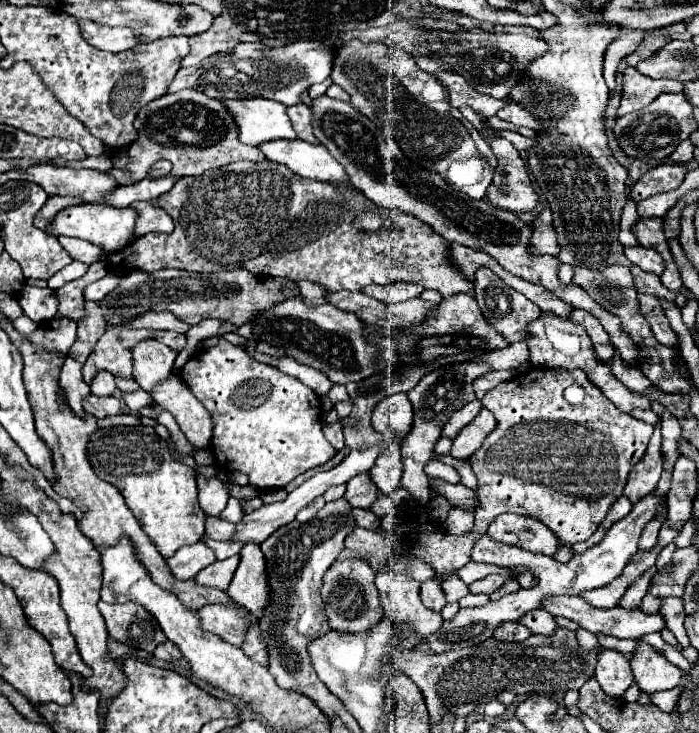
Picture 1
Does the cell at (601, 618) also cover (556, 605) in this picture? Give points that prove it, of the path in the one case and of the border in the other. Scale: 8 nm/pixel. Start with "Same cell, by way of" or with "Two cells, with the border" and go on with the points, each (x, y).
Same cell, by way of (591, 619)

